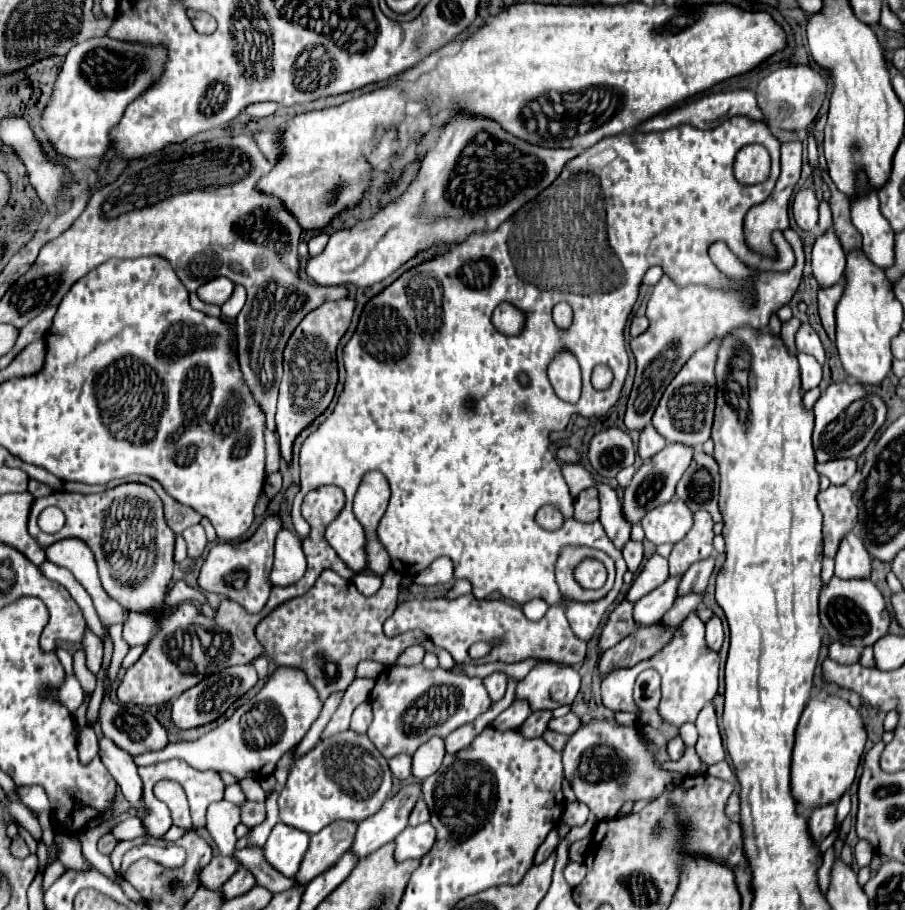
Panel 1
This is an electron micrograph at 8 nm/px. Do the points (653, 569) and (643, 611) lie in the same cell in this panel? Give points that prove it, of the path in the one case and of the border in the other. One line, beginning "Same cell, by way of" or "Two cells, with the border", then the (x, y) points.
Two cells, with the border (634, 605), (640, 598), (643, 598), (652, 590), (664, 584), (669, 577)

